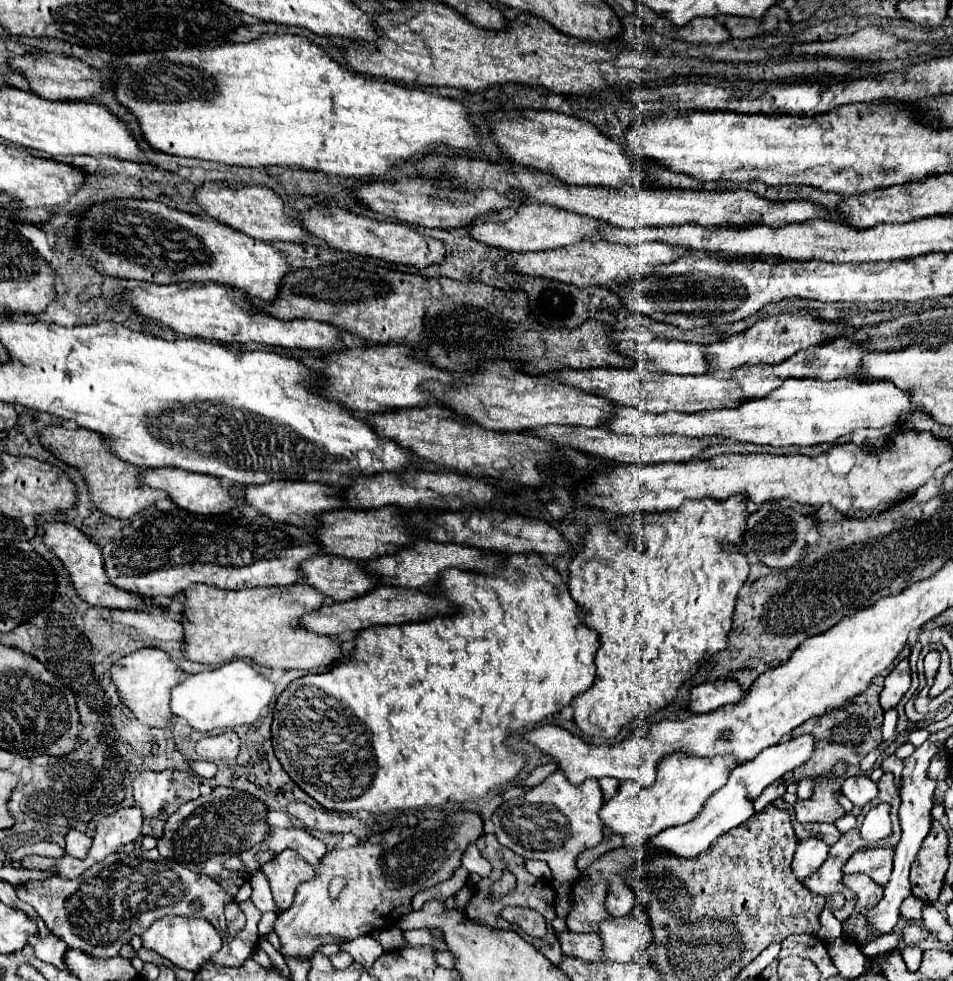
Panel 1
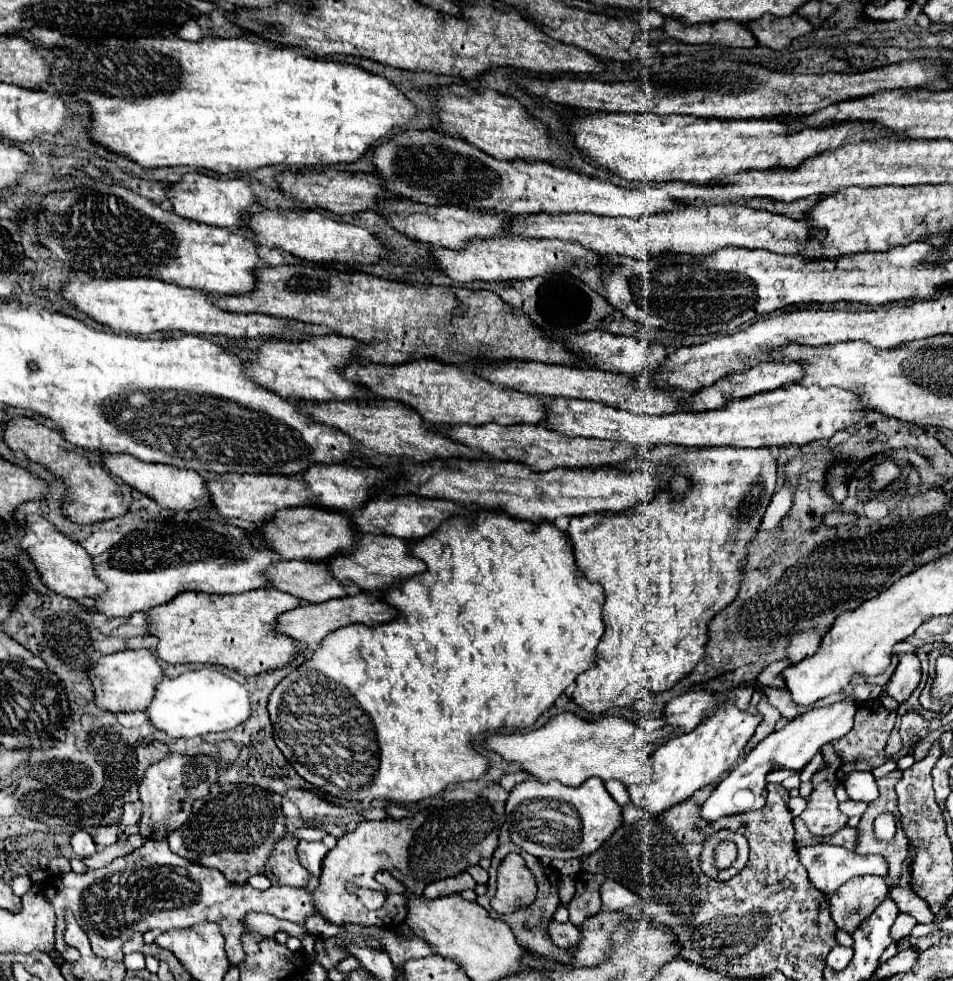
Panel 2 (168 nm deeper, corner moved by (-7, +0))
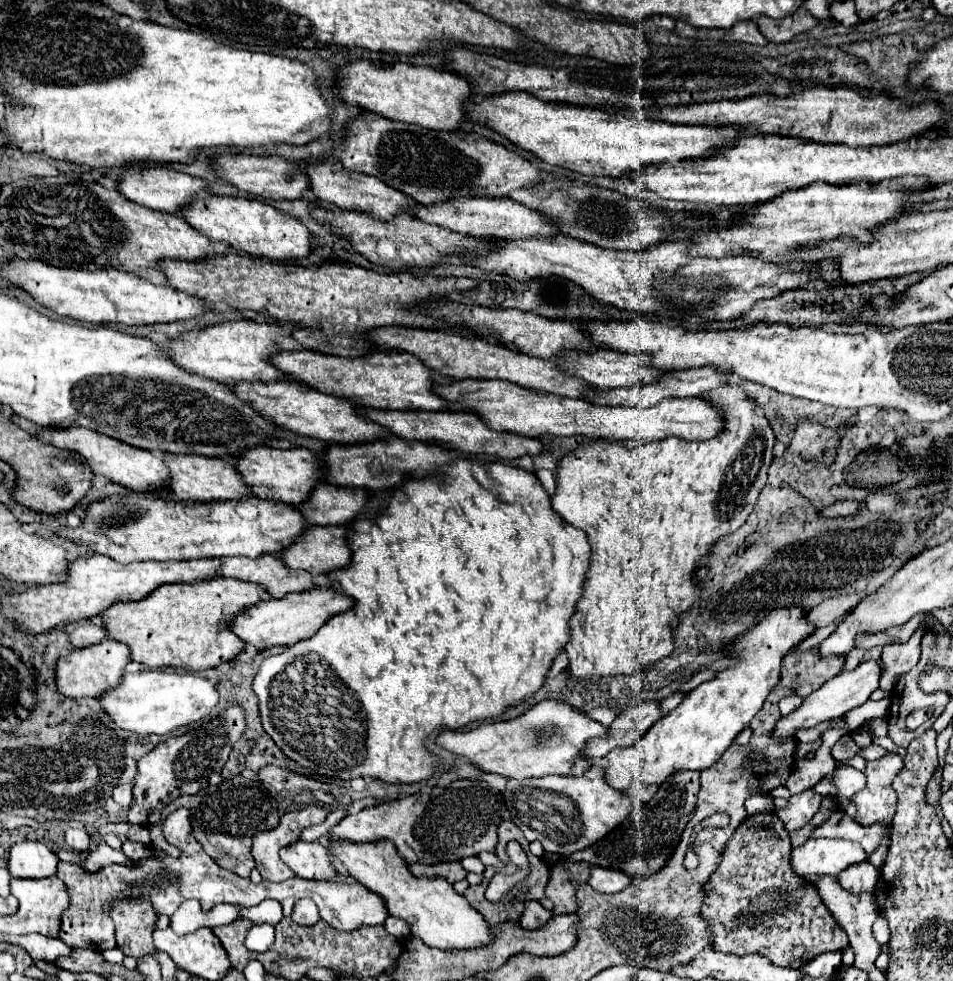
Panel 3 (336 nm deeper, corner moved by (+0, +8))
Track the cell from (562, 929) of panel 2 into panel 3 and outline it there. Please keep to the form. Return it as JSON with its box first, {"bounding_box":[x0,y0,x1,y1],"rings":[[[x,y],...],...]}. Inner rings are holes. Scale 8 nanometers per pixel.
{"bounding_box":[520,901,552,929],"rings":[[[524,901],[524,911],[522,911],[522,917],[520,917],[520,925],[524,929],[536,929],[544,923],[548,923],[552,919],[552,911],[544,909],[538,901]]]}

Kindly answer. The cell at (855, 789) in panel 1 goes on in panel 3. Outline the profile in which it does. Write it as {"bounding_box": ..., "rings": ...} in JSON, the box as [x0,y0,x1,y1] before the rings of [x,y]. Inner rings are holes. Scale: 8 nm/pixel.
{"bounding_box":[834,767,866,799],"rings":[[[838,767],[836,769],[836,781],[834,781],[836,789],[838,789],[838,797],[840,799],[852,799],[854,793],[858,793],[860,789],[864,789],[866,785],[866,775],[862,771],[856,771],[852,767]]]}

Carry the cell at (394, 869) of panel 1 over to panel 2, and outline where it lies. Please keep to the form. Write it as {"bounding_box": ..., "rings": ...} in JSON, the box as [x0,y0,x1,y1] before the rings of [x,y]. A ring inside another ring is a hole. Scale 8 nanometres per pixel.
{"bounding_box":[313,797,503,927],"rings":[[[485,797],[421,811],[415,817],[399,821],[363,821],[353,833],[345,833],[337,841],[337,847],[325,855],[319,885],[313,891],[313,907],[327,923],[335,925],[355,923],[361,927],[393,927],[397,923],[399,927],[407,915],[407,895],[389,893],[381,909],[367,911],[351,887],[361,885],[369,889],[385,889],[375,881],[375,873],[389,871],[391,875],[399,875],[399,881],[407,889],[421,895],[425,885],[431,881],[459,875],[467,867],[477,865],[483,857],[491,859],[497,847],[499,825],[503,825],[503,821],[503,805],[491,803]]]}

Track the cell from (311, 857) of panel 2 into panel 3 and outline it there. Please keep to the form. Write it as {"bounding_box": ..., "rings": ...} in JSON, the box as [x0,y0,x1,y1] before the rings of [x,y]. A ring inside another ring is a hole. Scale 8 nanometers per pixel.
{"bounding_box":[280,841,338,881],"rings":[[[296,841],[280,851],[282,861],[302,879],[316,881],[334,881],[338,877],[336,867],[332,865],[328,851],[320,843]]]}

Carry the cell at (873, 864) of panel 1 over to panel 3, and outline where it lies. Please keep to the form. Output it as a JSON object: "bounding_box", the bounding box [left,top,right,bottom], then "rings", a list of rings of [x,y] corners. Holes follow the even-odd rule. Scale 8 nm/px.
{"bounding_box":[792,839,866,879],"rings":[[[808,839],[802,847],[792,851],[792,869],[806,879],[818,875],[838,875],[846,867],[866,859],[864,849],[854,841],[844,839]]]}

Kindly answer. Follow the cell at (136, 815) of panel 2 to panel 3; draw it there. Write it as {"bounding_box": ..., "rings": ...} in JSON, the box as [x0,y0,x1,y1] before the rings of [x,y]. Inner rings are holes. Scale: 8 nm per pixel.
{"bounding_box":[112,785,132,807],"rings":[[[122,785],[122,787],[116,787],[114,793],[112,793],[112,799],[122,805],[122,807],[128,807],[132,803],[132,793],[130,793],[130,785]]]}

